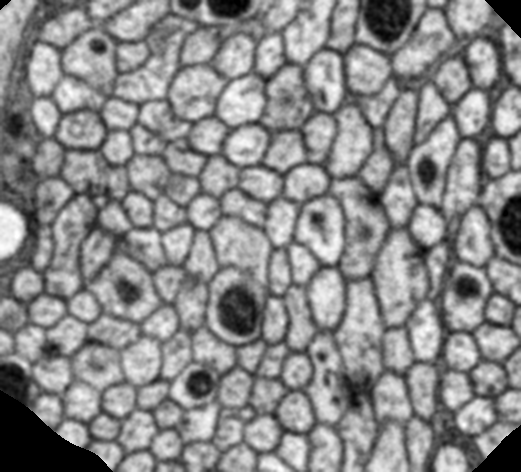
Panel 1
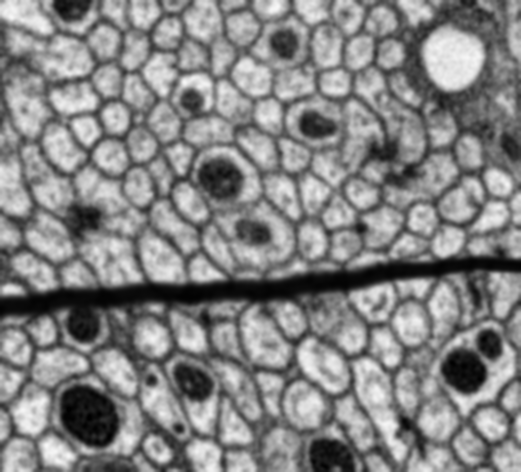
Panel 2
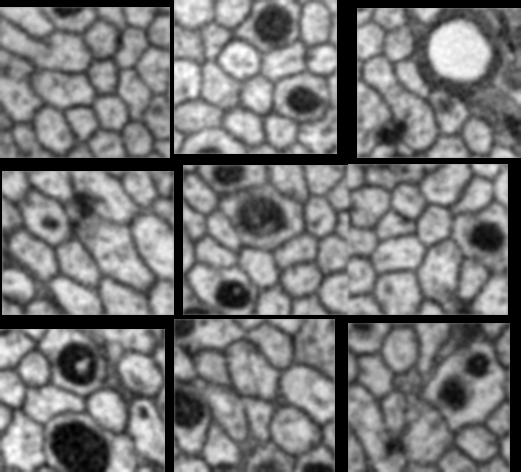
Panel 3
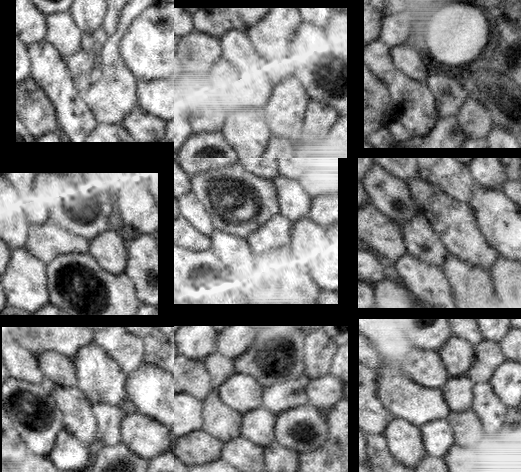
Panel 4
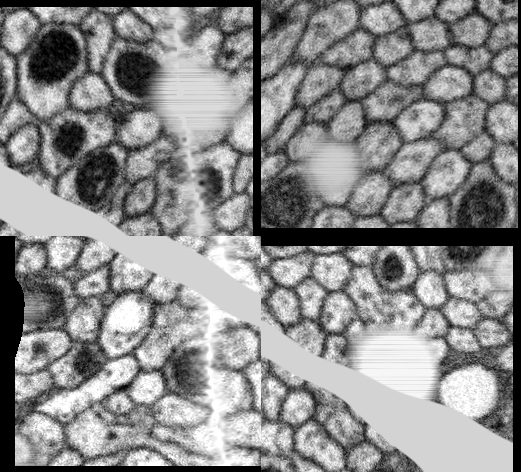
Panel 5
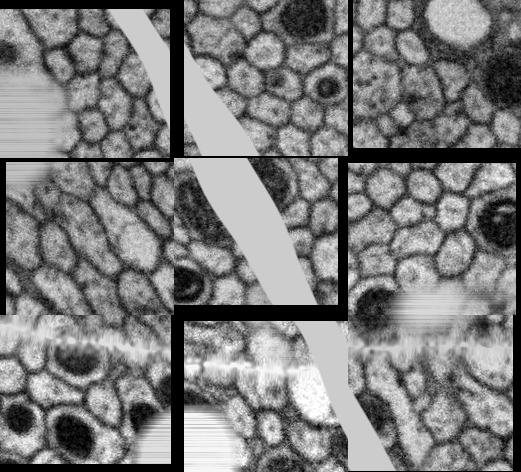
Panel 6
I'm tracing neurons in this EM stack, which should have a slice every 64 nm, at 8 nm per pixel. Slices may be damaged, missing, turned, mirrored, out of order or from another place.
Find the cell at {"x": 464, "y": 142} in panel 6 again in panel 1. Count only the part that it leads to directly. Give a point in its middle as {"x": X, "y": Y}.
{"x": 86, "y": 129}

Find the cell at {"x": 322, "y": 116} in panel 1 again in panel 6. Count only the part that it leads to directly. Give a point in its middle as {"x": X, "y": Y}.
{"x": 266, "y": 344}

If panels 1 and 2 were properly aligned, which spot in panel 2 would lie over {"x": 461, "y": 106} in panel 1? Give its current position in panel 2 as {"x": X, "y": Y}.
{"x": 217, "y": 458}

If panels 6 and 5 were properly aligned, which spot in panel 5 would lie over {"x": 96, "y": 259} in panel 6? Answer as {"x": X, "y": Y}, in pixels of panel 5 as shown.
{"x": 238, "y": 86}

